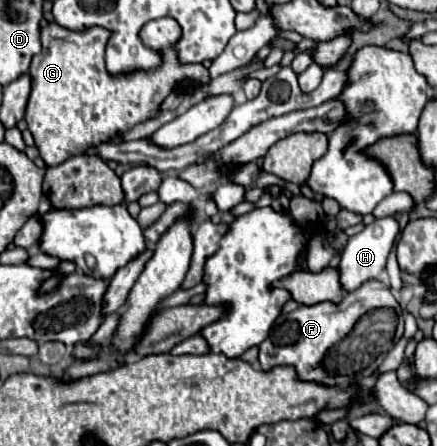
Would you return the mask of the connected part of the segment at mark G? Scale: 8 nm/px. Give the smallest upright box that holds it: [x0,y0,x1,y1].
[26,17,210,167]

